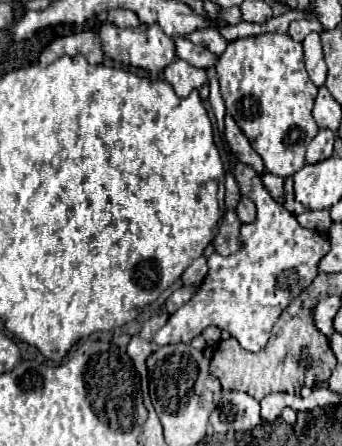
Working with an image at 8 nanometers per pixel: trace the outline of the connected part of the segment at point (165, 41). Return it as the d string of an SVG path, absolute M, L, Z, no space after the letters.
M104 24L98 32L100 42L102 42L102 50L106 54L106 58L110 58L116 64L122 66L132 66L132 68L142 68L148 70L152 74L164 70L168 64L172 64L176 60L176 46L174 40L168 38L162 28L158 24L140 24L138 28L118 28L114 24Z

